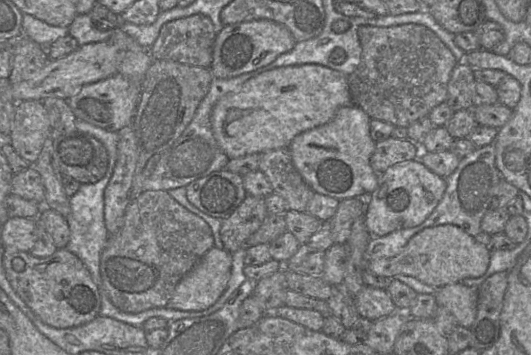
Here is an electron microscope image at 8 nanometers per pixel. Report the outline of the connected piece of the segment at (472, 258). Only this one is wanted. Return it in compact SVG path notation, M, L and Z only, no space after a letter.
M444 224L425 228L415 234L403 250L392 258L369 259L367 257L367 270L386 278L394 278L399 274L407 275L432 287L443 287L461 282L465 278L482 276L488 269L491 250L478 243L462 228Z

